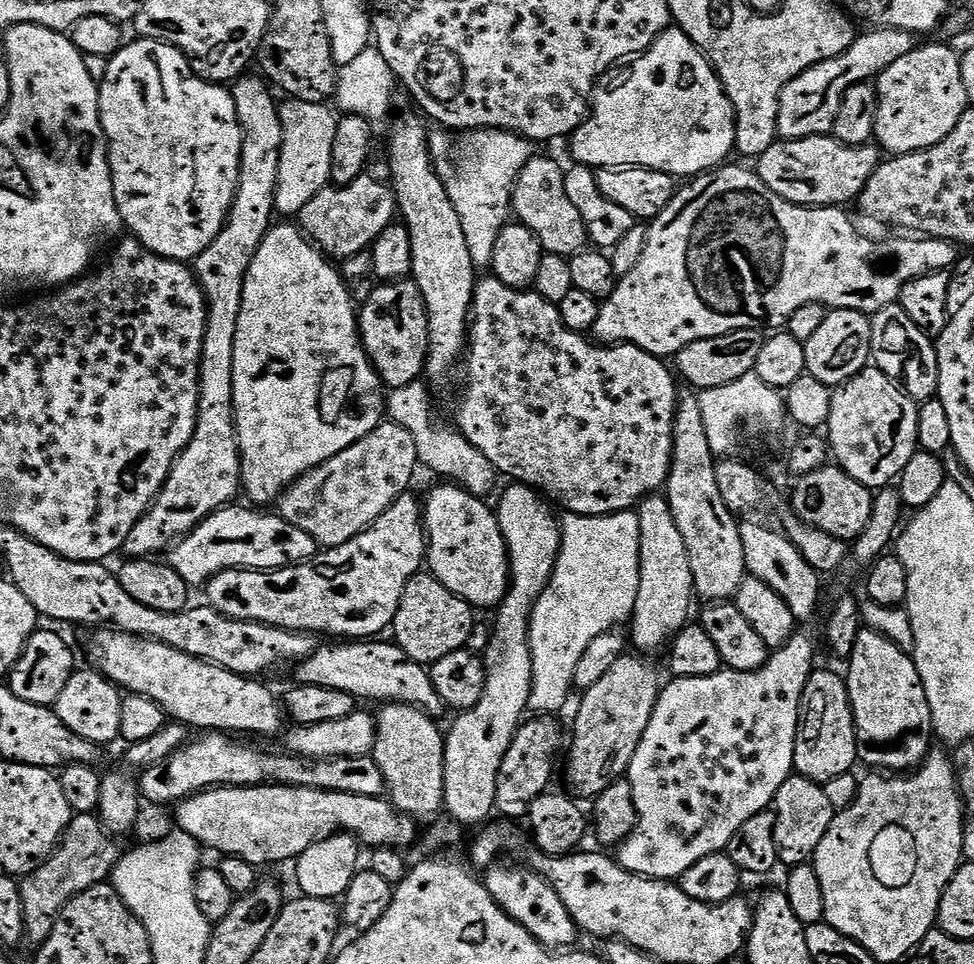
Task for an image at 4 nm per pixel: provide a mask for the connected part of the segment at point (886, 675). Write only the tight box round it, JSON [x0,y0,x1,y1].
[846,627,934,774]

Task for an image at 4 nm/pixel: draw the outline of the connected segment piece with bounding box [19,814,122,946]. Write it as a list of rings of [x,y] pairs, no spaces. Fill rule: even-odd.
[[[96,814],[73,815],[70,826],[60,837],[60,843],[34,870],[19,881],[22,894],[22,918],[24,919],[24,939],[30,945],[39,946],[50,938],[50,930],[54,930],[54,922],[62,914],[62,910],[86,890],[105,883],[116,869],[122,855],[122,848],[116,844],[111,832],[104,829],[100,817]]]

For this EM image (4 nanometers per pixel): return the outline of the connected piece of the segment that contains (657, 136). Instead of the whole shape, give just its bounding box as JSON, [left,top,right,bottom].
[570,26,736,178]

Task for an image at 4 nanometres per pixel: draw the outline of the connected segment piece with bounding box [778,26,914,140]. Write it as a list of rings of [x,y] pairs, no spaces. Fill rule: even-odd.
[[[877,27],[877,32],[857,35],[857,38],[840,56],[823,60],[810,70],[798,74],[782,90],[778,106],[778,133],[785,140],[797,140],[807,136],[822,136],[832,131],[832,123],[838,114],[838,106],[850,90],[850,86],[862,84],[879,77],[898,58],[906,58],[914,47],[913,33],[897,28]]]

